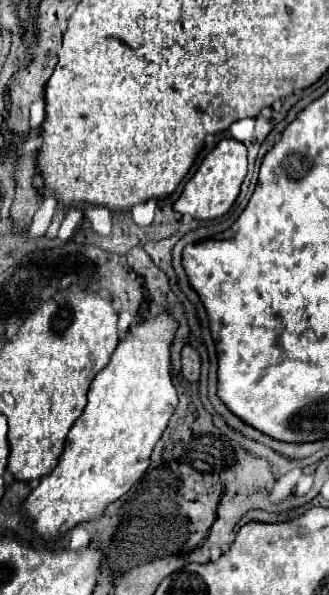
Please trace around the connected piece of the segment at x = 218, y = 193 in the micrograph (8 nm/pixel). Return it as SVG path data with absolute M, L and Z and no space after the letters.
M223 138L201 162L197 172L187 180L181 198L175 202L179 214L189 214L197 220L213 220L229 212L235 198L239 196L241 182L247 174L247 148L233 138Z

